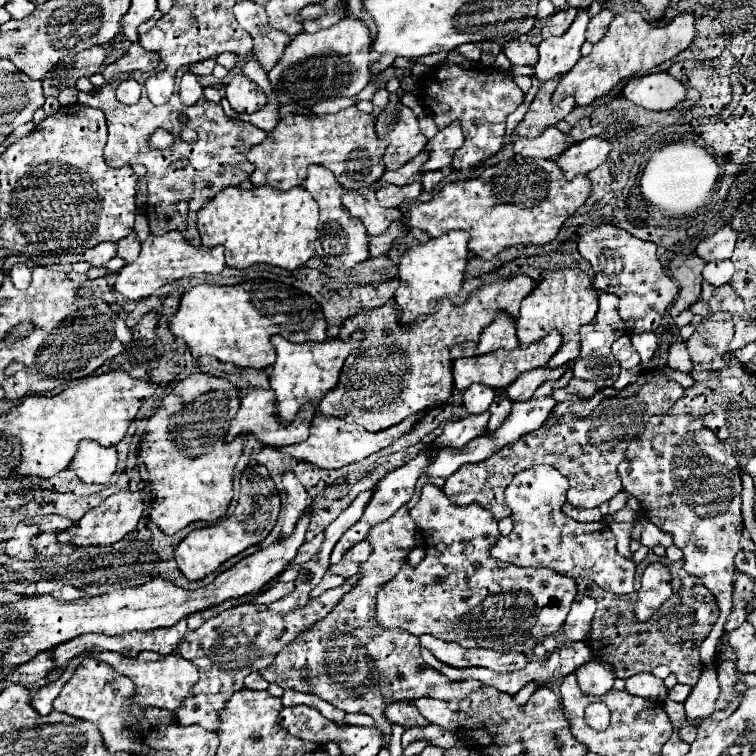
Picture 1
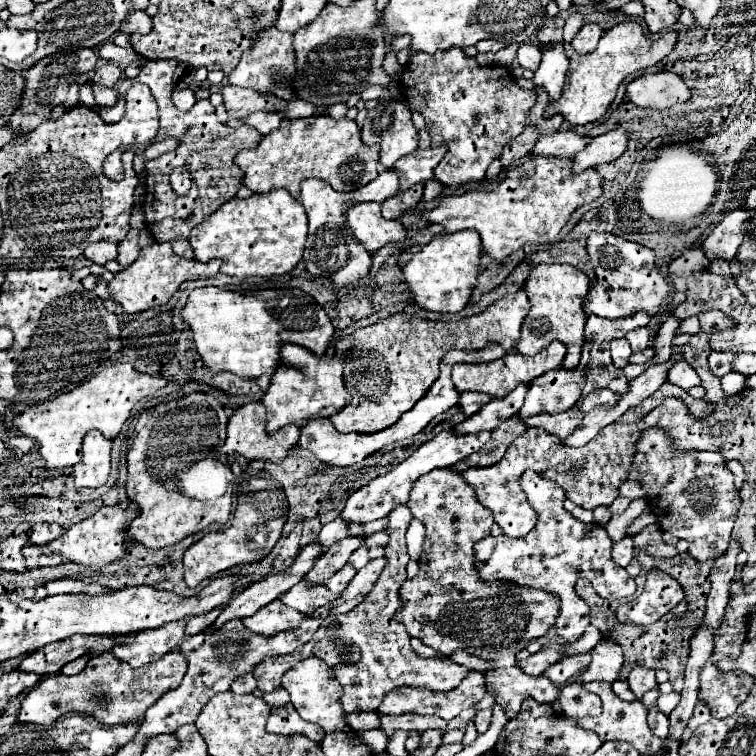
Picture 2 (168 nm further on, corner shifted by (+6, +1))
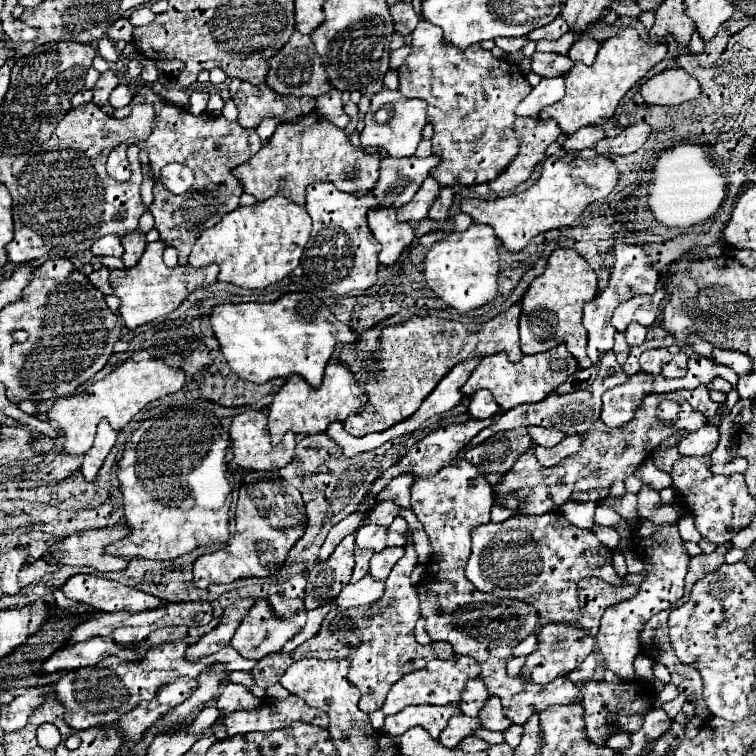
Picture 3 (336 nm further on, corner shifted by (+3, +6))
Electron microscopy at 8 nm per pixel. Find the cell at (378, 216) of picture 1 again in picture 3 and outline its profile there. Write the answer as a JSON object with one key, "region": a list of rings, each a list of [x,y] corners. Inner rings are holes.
{"region":[[[372,208],[368,212],[368,228],[382,244],[378,260],[384,266],[396,264],[402,250],[414,240],[414,230],[410,224],[396,220],[394,208]]]}

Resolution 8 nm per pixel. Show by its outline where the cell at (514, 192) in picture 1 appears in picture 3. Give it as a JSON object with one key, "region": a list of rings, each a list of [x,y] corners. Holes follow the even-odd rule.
{"region":[[[594,150],[568,152],[562,158],[548,156],[540,164],[540,178],[526,192],[496,200],[464,198],[460,200],[460,210],[466,212],[472,222],[492,226],[496,238],[508,252],[520,252],[540,232],[570,226],[590,202],[606,198],[614,190],[616,182],[618,170],[610,158],[596,154]]]}

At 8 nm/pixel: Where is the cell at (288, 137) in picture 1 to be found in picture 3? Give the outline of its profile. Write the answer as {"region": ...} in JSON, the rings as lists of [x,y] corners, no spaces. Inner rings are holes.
{"region":[[[320,120],[314,126],[302,126],[298,122],[282,122],[272,138],[244,164],[236,166],[232,172],[242,182],[244,192],[254,194],[256,200],[272,198],[282,192],[292,202],[304,206],[306,186],[326,180],[332,182],[342,192],[364,194],[372,190],[378,180],[380,154],[366,154],[360,146],[352,146],[348,134],[328,120]]]}

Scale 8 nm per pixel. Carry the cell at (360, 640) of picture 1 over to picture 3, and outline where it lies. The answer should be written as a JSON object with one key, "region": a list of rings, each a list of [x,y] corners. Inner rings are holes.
{"region":[[[412,530],[406,532],[406,538],[408,538],[404,546],[406,552],[396,562],[390,576],[386,578],[386,588],[380,600],[376,600],[370,606],[356,606],[346,610],[332,608],[324,618],[322,630],[314,636],[314,640],[310,640],[310,644],[304,642],[294,652],[274,652],[258,660],[256,666],[252,668],[252,676],[256,678],[256,684],[262,688],[270,688],[282,678],[286,668],[300,658],[346,658],[350,662],[348,680],[362,694],[362,700],[360,700],[362,712],[370,714],[380,710],[388,690],[404,674],[422,670],[426,662],[434,658],[440,658],[440,660],[454,658],[454,650],[448,642],[430,642],[430,646],[422,646],[414,638],[414,626],[416,626],[416,620],[420,618],[420,602],[418,602],[416,586],[410,582],[410,574],[418,564],[418,558],[412,544]]]}

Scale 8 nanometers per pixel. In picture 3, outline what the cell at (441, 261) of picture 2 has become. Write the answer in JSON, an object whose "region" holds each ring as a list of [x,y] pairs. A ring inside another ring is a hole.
{"region":[[[472,224],[464,232],[450,232],[444,240],[434,242],[424,258],[424,278],[428,288],[442,298],[450,308],[468,312],[490,302],[496,292],[498,280],[498,238],[486,224]]]}

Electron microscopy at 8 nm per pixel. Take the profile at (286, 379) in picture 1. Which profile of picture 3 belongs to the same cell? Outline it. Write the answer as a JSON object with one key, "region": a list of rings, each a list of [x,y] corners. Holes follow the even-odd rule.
{"region":[[[328,362],[324,380],[318,388],[312,388],[306,380],[300,376],[290,376],[286,378],[284,386],[274,394],[272,404],[268,406],[268,430],[270,438],[276,444],[282,440],[282,436],[292,430],[296,434],[318,434],[324,432],[326,426],[334,420],[344,420],[350,414],[362,412],[366,408],[366,394],[358,386],[354,374],[348,370],[346,364],[342,362]]]}

